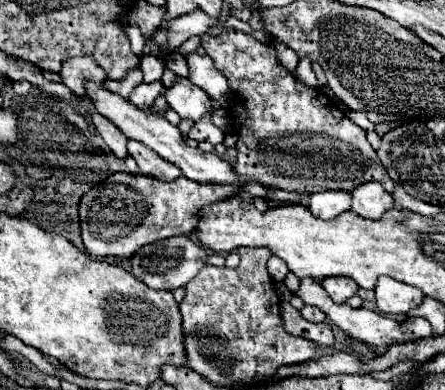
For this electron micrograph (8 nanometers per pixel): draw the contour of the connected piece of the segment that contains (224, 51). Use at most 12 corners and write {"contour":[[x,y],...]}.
{"contour":[[226,28],[242,180],[306,194],[386,176],[366,132]]}

